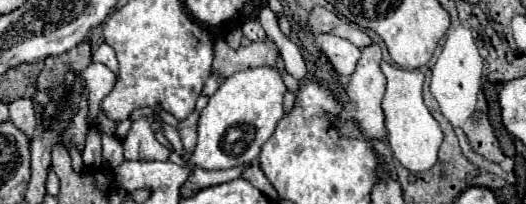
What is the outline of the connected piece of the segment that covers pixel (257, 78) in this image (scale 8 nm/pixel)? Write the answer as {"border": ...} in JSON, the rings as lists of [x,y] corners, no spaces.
{"border":[[[259,66],[231,74],[201,110],[199,138],[191,162],[205,170],[225,170],[253,162],[261,146],[271,138],[283,118],[283,96],[287,86],[275,66]]]}

